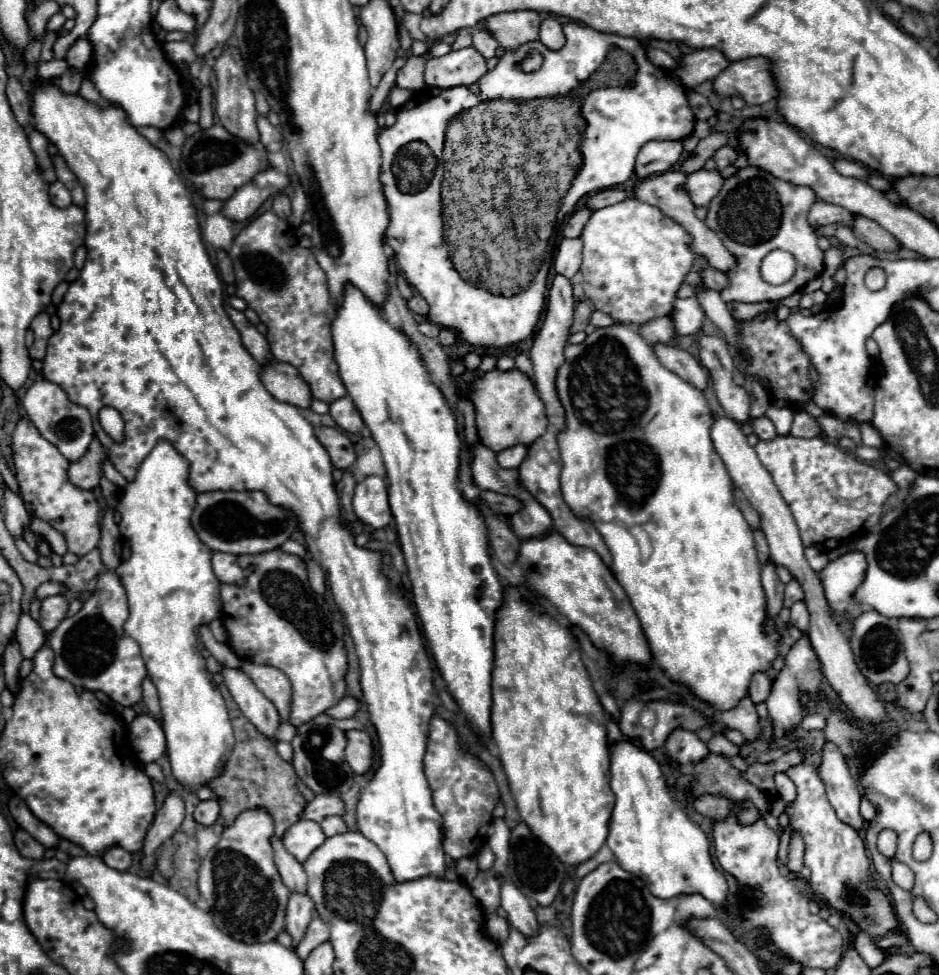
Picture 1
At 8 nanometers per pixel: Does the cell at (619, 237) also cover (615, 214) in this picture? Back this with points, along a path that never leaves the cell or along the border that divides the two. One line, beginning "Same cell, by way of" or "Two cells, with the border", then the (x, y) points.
Same cell, by way of (617, 226)

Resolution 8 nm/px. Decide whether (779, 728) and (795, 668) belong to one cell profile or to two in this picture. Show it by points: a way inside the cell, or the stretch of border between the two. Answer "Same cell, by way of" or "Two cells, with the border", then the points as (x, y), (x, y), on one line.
Same cell, by way of (780, 698)

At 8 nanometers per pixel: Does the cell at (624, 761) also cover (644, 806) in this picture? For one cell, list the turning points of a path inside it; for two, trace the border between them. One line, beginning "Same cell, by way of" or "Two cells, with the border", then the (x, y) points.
Same cell, by way of (644, 795)

